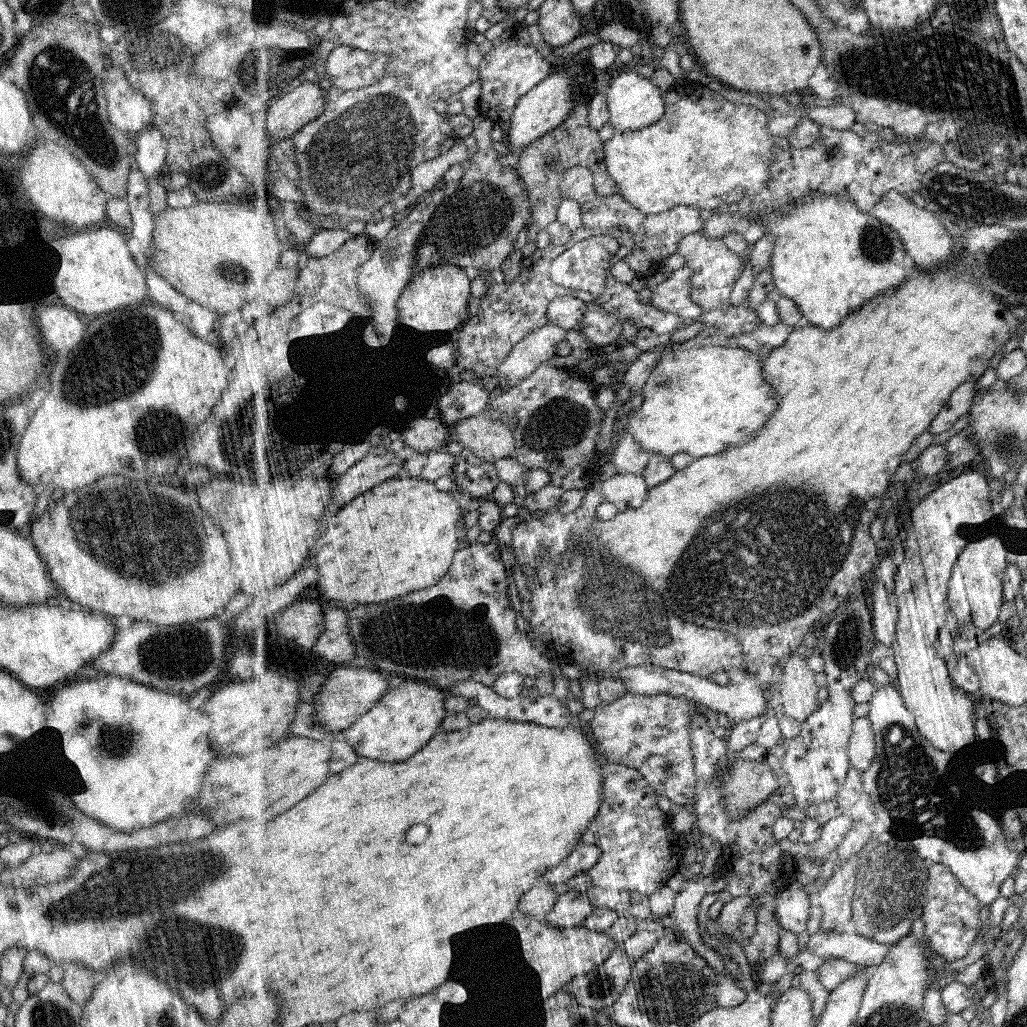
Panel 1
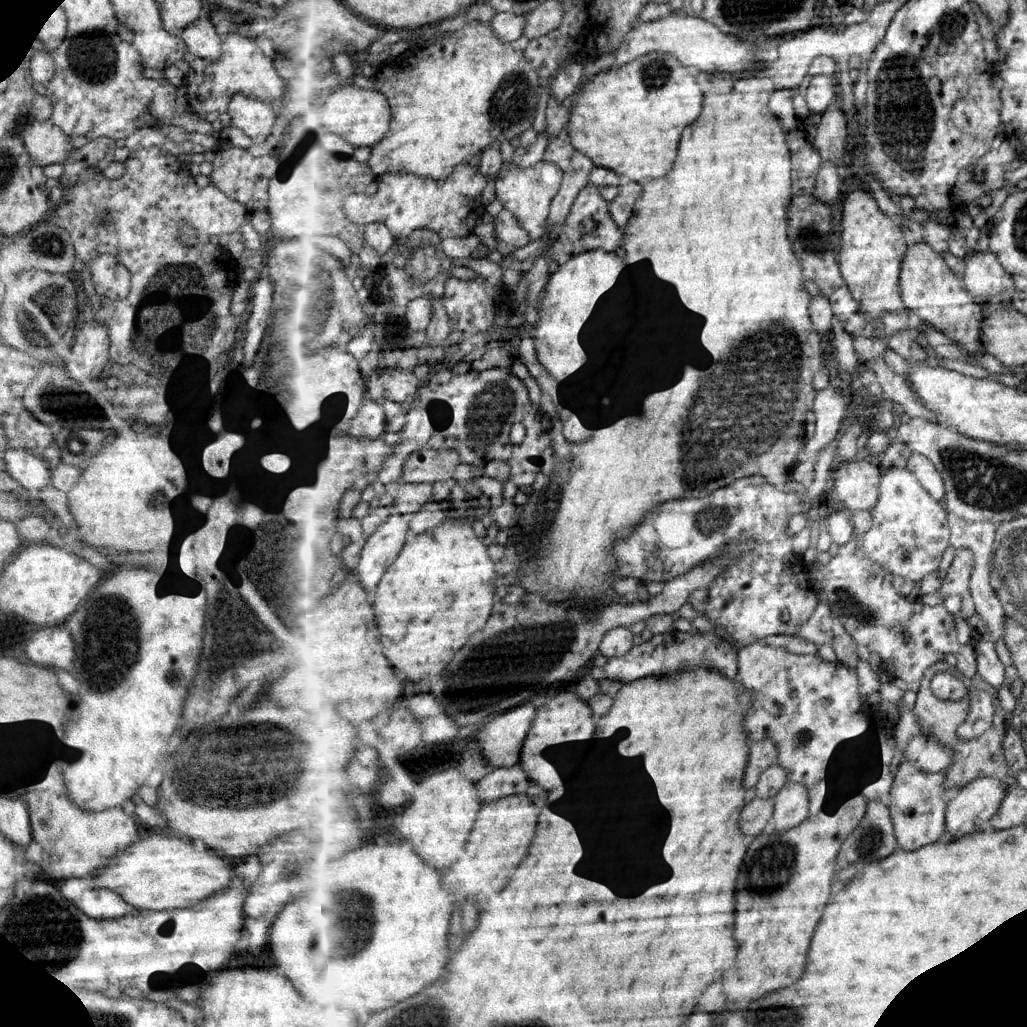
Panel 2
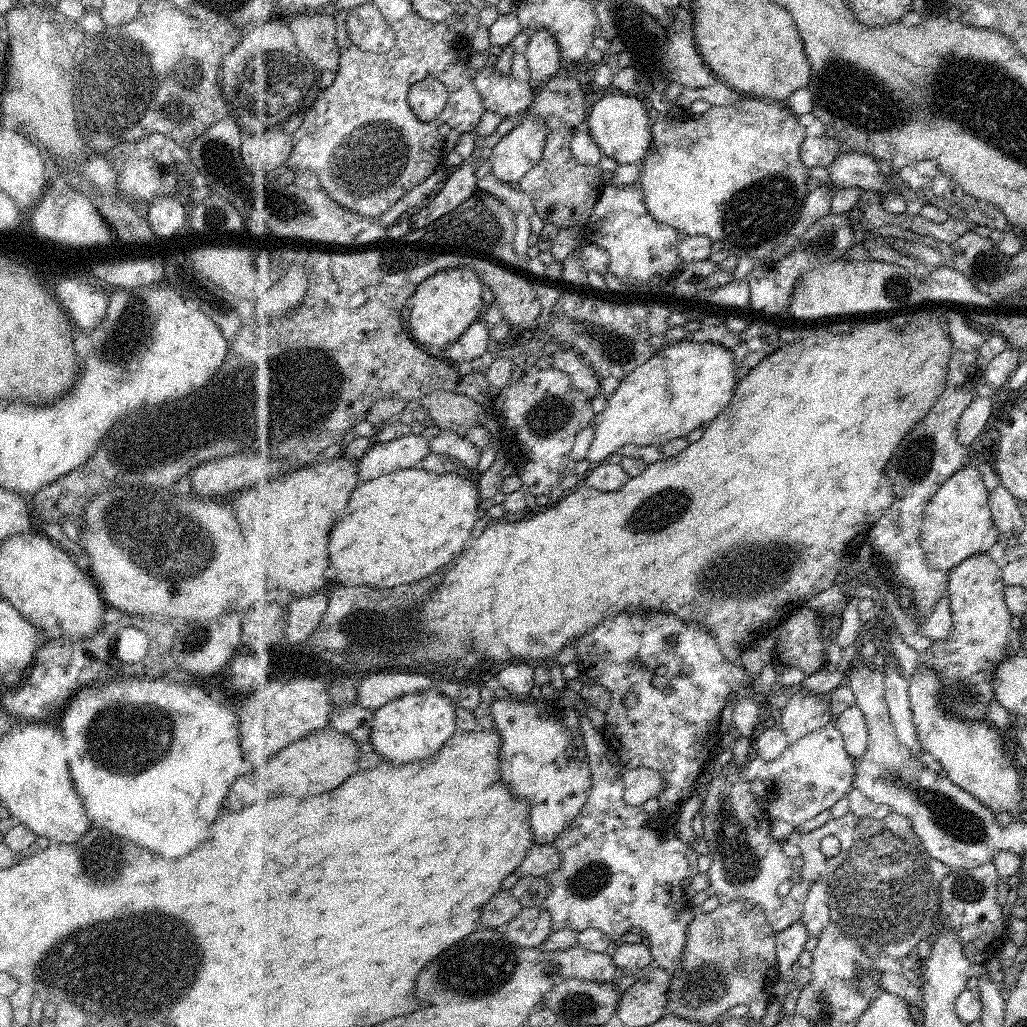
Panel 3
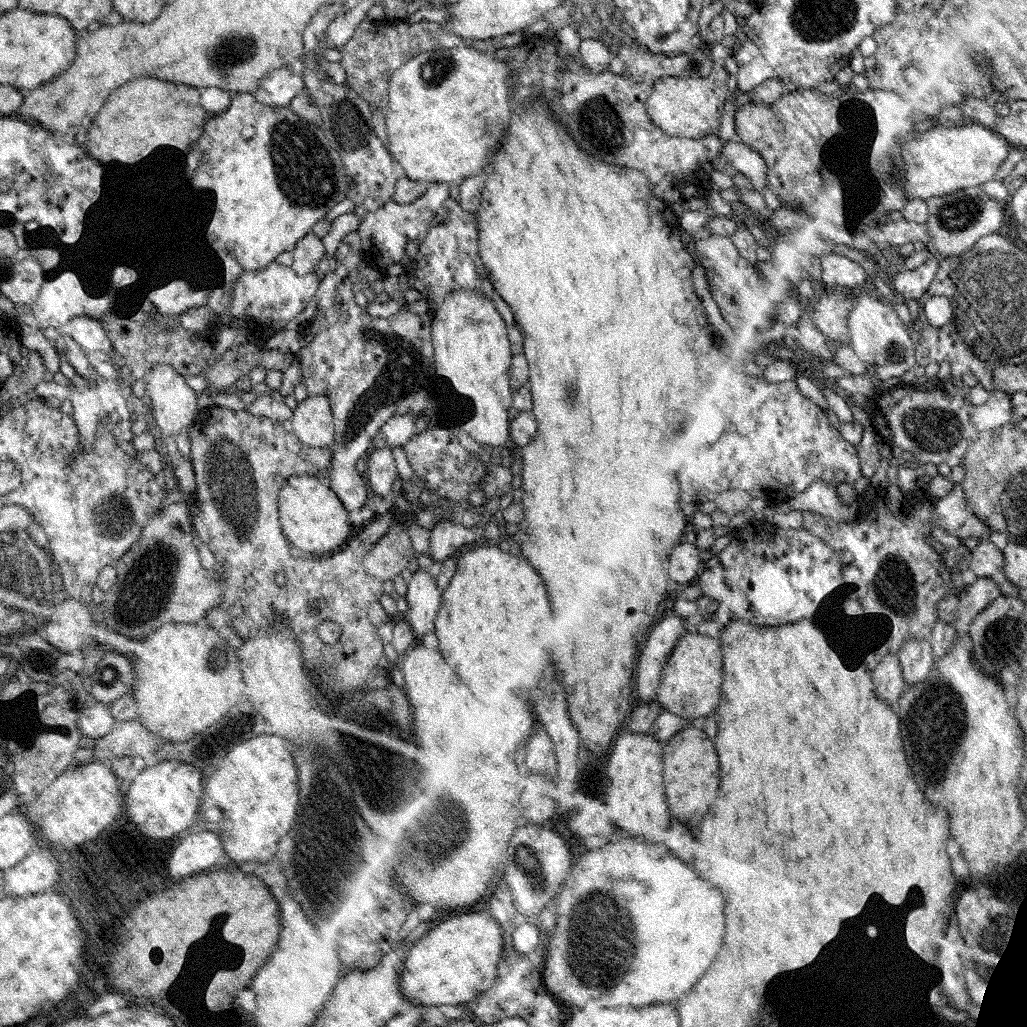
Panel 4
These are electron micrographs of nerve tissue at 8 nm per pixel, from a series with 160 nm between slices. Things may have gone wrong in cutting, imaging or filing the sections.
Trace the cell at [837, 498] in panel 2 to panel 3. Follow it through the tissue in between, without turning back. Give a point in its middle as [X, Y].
[807, 712]

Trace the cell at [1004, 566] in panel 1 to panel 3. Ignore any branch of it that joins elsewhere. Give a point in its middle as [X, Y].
[984, 638]

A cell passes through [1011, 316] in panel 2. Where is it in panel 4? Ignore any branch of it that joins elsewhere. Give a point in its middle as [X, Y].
[885, 111]

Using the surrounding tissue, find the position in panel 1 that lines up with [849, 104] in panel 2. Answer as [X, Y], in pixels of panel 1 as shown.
[1023, 399]

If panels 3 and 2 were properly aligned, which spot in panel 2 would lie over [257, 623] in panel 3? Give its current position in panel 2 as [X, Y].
[381, 755]

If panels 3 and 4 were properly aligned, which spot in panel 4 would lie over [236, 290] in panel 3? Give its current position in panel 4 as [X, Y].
[223, 709]

